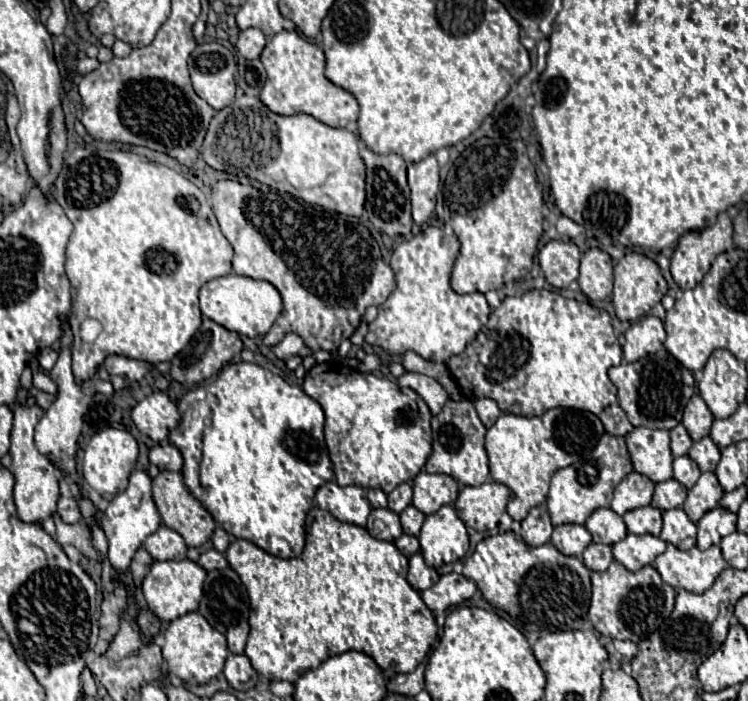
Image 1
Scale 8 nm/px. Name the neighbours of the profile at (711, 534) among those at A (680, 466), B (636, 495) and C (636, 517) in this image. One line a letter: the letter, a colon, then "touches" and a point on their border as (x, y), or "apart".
A: apart
B: apart
C: apart

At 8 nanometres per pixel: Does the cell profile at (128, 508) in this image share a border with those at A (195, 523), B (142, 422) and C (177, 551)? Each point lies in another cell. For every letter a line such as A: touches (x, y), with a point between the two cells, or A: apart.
A: touches (154, 501)
B: apart
C: touches (150, 533)

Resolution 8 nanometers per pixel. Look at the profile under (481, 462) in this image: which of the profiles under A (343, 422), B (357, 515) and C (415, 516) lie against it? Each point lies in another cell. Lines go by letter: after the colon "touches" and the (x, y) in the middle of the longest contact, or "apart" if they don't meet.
A: touches (431, 441)
B: apart
C: apart

